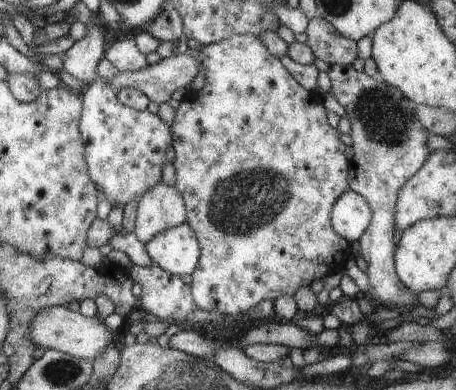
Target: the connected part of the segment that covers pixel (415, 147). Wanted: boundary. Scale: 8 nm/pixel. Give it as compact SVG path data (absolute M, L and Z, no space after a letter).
M313 17L307 25L306 45L315 57L329 64L327 74L331 81L331 90L339 104L345 108L351 121L354 164L347 170L347 181L351 191L366 197L373 212L373 220L365 234L358 240L360 256L368 264L368 278L373 290L367 292L368 298L378 307L400 308L408 306L409 312L419 306L416 293L403 290L405 286L398 279L395 252L395 207L398 196L409 179L429 159L430 150L426 140L431 132L417 120L417 105L404 97L394 86L383 82L378 76L369 76L365 71L357 71L352 63L358 57L357 41L343 36L323 17Z

